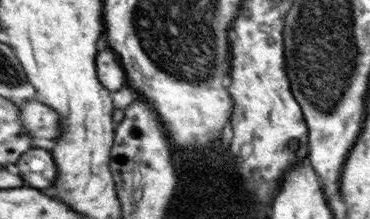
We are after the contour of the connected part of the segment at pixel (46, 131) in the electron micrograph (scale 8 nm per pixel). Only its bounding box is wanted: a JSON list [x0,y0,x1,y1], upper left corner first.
[19,98,61,140]

